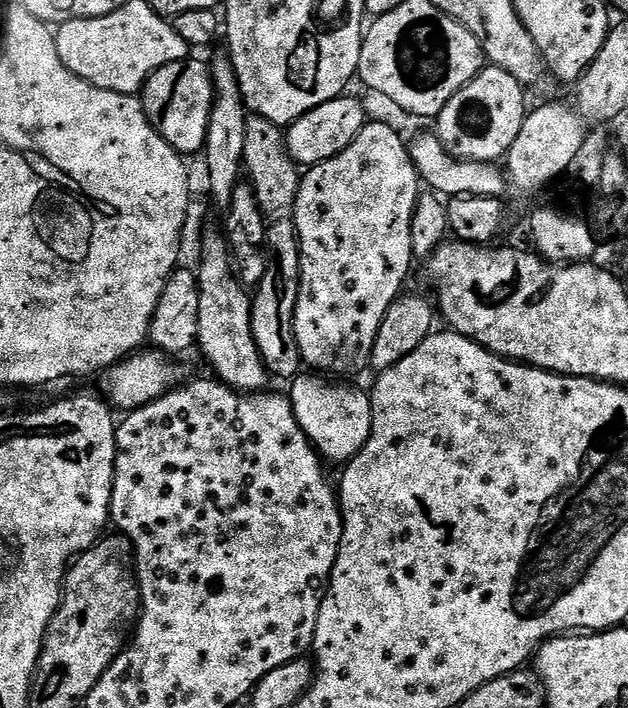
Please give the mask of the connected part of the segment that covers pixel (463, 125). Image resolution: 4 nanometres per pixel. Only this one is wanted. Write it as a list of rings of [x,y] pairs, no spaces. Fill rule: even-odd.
[[[491,66],[481,67],[473,78],[454,98],[446,102],[446,106],[435,117],[434,131],[439,136],[442,146],[459,160],[477,160],[483,164],[500,162],[507,157],[510,146],[514,146],[514,138],[518,138],[518,130],[522,130],[522,122],[526,115],[524,108],[525,85],[518,82],[506,70]]]

